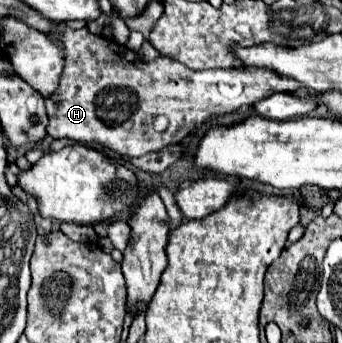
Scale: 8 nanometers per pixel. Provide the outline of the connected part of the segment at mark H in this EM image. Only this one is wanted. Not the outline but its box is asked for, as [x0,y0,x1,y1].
[46,28,304,156]

